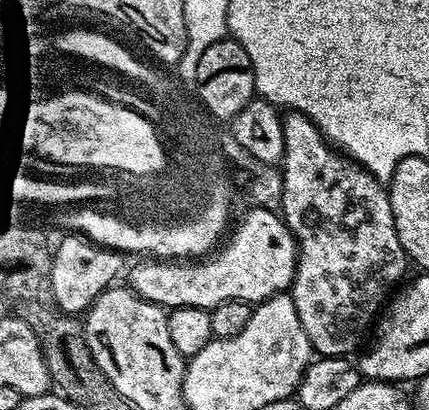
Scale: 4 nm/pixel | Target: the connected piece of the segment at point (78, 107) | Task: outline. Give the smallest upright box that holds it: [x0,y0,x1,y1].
[24,95,166,177]

